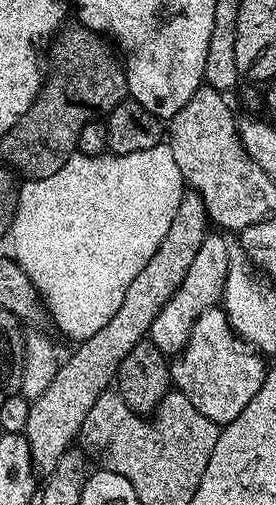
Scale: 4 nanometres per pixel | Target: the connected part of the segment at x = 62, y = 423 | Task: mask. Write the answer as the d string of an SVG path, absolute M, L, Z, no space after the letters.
M192 190L186 191L179 202L179 210L175 210L175 218L171 218L171 230L167 230L165 240L159 242L159 250L151 254L151 262L147 262L147 266L135 274L131 286L127 286L119 310L111 314L111 322L107 322L107 326L103 326L103 330L91 338L80 341L74 347L77 349L58 363L55 379L47 385L47 390L43 390L43 394L39 394L39 398L28 405L23 434L31 450L33 467L38 473L47 474L55 470L55 462L63 458L68 448L74 447L81 434L83 418L87 418L91 406L95 406L95 398L110 391L119 362L127 358L129 351L140 340L148 337L155 314L163 310L179 282L183 282L183 274L187 274L203 238L210 232L211 221L203 206L203 198L199 198Z

